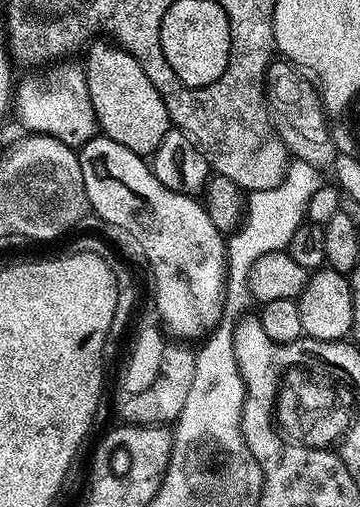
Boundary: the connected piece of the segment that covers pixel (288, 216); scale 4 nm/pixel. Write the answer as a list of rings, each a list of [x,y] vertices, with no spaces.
[[[292,159],[287,166],[287,177],[269,190],[250,193],[246,201],[245,221],[238,230],[230,233],[227,245],[228,294],[225,308],[228,313],[242,313],[249,304],[247,275],[251,264],[261,258],[261,254],[282,252],[289,246],[289,238],[297,231],[297,226],[305,222],[309,198],[317,194],[321,183],[321,172],[308,162]]]

